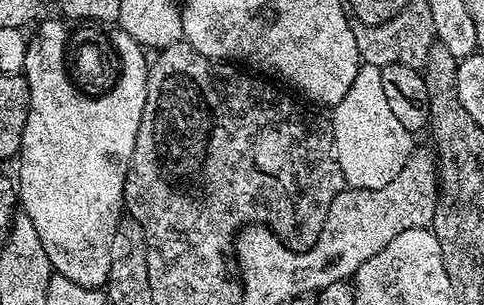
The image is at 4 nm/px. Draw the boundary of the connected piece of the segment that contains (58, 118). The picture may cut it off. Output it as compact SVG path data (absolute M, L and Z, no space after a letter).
M59 16L45 18L34 27L35 35L30 35L21 67L29 84L29 120L17 155L19 206L22 213L33 220L33 228L37 228L37 236L41 236L41 248L45 248L45 256L49 256L49 264L58 277L73 280L73 284L103 288L109 276L109 248L113 248L113 232L120 218L59 218L59 154L63 154L63 186L99 186L99 190L103 190L103 186L115 186L115 182L119 182L119 187L125 188L137 128L141 128L141 112L145 112L149 58L129 32L115 28L115 46L119 46L119 54L123 54L123 82L119 82L115 94L107 94L107 98L99 98L99 102L87 102L87 98L79 98L79 94L67 86L67 78L63 78L63 34L69 29L68 23Z

